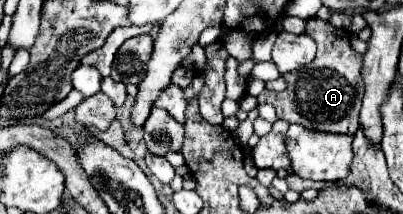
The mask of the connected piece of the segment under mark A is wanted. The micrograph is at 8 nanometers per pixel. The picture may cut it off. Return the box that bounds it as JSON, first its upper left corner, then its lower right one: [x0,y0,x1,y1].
[257,18,363,134]

